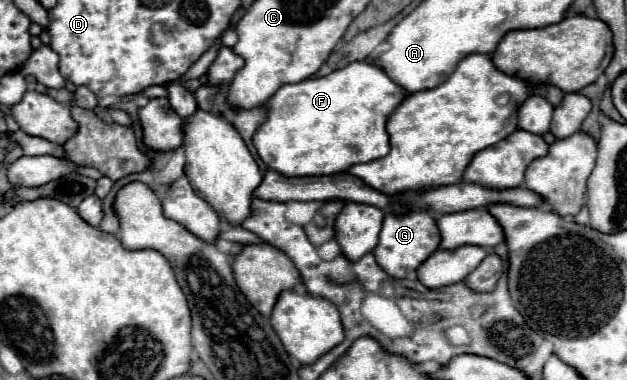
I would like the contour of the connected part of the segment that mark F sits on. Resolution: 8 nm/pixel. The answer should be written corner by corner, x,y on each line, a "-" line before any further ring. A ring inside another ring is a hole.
353,62
323,78
281,86
269,100
267,120
253,144
263,162
283,176
347,172
353,164
387,156
391,150
387,120
405,98
405,88
393,82
375,62

